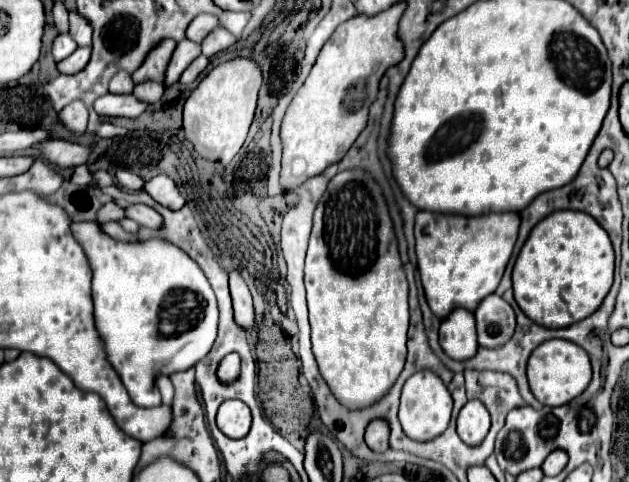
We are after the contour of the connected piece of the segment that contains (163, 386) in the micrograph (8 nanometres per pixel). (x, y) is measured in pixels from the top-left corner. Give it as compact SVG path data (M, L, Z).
M160 375L160 377L156 379L156 385L158 385L160 393L162 393L162 403L166 403L166 405L172 405L172 395L174 395L174 387L172 387L170 379L168 379L166 375Z

